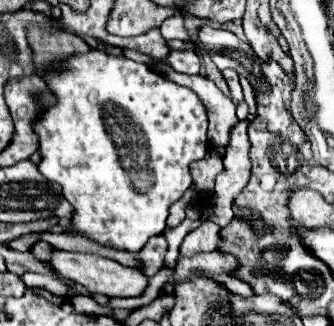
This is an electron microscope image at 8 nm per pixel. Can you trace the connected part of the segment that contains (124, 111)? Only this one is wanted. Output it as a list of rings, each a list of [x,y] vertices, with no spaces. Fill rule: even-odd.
[[[91,50],[89,54],[69,58],[57,70],[49,70],[45,74],[45,80],[49,82],[49,88],[57,96],[57,104],[41,116],[41,120],[37,122],[37,128],[35,128],[35,132],[39,134],[39,144],[41,144],[39,148],[41,148],[41,158],[43,158],[39,164],[39,170],[47,180],[61,184],[65,200],[69,200],[69,204],[73,206],[73,220],[65,228],[65,234],[67,236],[85,236],[101,246],[129,252],[129,254],[139,254],[151,236],[157,236],[165,230],[169,206],[173,202],[177,202],[183,196],[183,192],[191,186],[189,164],[193,160],[201,160],[209,148],[209,144],[207,144],[207,116],[205,116],[205,110],[203,110],[197,94],[185,86],[179,86],[175,82],[161,78],[157,72],[153,72],[145,64],[133,62],[129,58],[113,58],[113,56],[107,56],[105,52],[99,52],[99,50]]]

